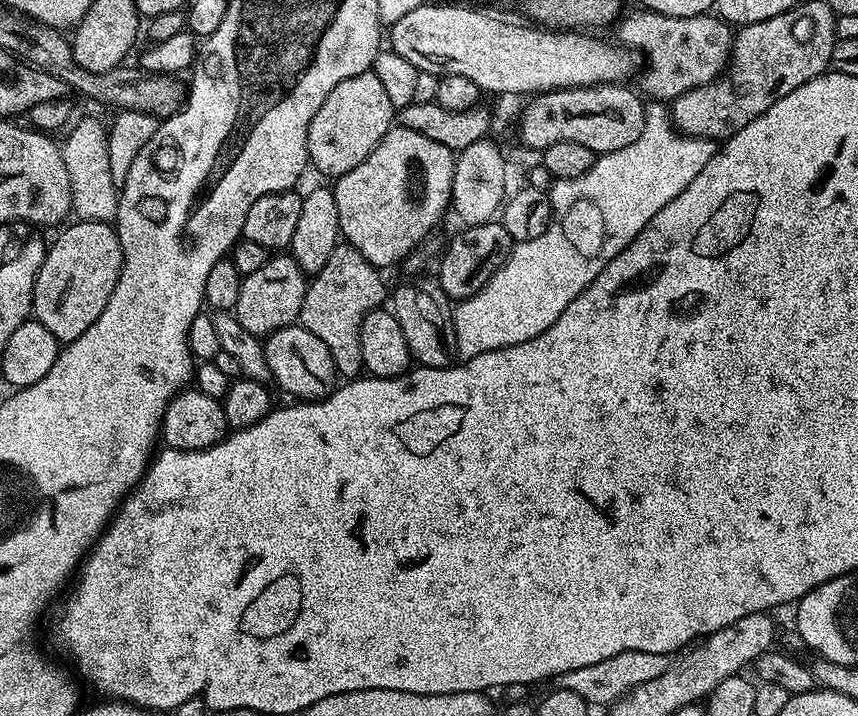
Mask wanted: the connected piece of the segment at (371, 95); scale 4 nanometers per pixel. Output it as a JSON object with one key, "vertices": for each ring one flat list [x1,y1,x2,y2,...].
{"vertices":[[371,70,358,74,354,78,346,78,346,82,338,82,338,86,334,86,334,90,330,90,326,102,322,102,318,114,314,114,314,118,310,122,308,159,311,167,317,168,324,176,338,178,342,174,354,170,354,166,366,162,366,158,370,158,374,146,378,146,378,142,382,142,382,138,392,127,394,127,394,110,390,106,390,97,386,95,382,81]]}

